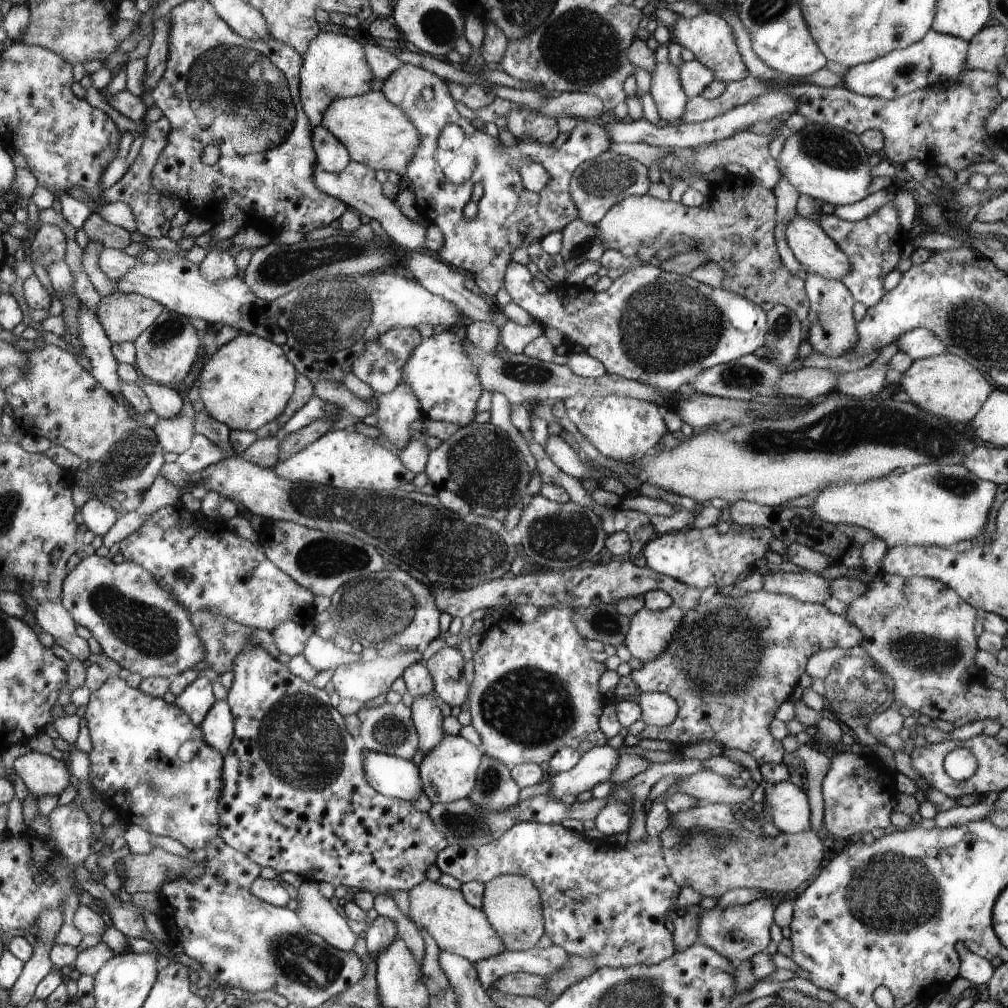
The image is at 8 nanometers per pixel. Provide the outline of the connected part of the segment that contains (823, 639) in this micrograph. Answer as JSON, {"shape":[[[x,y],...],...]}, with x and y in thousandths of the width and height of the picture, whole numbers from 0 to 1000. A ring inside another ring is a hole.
{"shape":[[[703,581],[696,586],[692,602],[680,606],[676,624],[661,647],[647,657],[639,658],[637,664],[627,665],[625,669],[617,672],[607,693],[615,695],[632,692],[643,686],[662,688],[671,695],[673,706],[669,716],[660,721],[642,719],[632,729],[633,733],[659,734],[673,744],[676,740],[707,734],[717,742],[737,744],[754,759],[776,757],[776,736],[768,733],[763,725],[772,700],[784,694],[784,688],[790,683],[792,673],[798,669],[798,661],[807,649],[827,642],[846,644],[858,636],[858,628],[837,610],[827,609],[812,598],[761,588],[758,584],[753,587],[742,586],[732,593],[726,593],[708,587],[712,584],[711,581]]]}

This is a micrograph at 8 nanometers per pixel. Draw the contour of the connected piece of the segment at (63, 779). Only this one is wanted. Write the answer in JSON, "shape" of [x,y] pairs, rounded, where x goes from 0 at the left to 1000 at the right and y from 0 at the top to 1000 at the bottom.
{"shape":[[[31,744],[20,749],[14,760],[26,782],[38,793],[44,790],[59,791],[70,778],[66,759],[50,748]]]}

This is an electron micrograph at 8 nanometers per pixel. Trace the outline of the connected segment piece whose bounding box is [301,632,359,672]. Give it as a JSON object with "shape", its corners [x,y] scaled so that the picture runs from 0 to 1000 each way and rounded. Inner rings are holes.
{"shape":[[[310,628],[304,636],[302,645],[299,645],[299,650],[302,651],[302,653],[315,666],[317,667],[318,665],[323,665],[327,662],[334,662],[335,660],[340,660],[340,659],[346,659],[351,656],[356,656],[356,655],[351,655],[351,649],[349,647],[342,646],[340,644],[336,644],[333,641],[331,641],[331,638],[329,635],[325,634],[320,634],[316,630],[313,630],[313,628]]]}

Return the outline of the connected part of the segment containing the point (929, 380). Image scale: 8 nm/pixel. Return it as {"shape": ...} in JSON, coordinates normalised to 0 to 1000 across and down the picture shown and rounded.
{"shape":[[[940,349],[909,356],[901,367],[895,368],[892,379],[905,400],[923,411],[947,420],[962,419],[987,386],[986,381],[960,357]]]}

